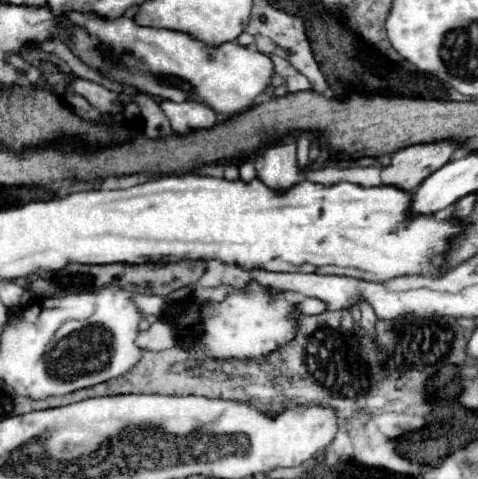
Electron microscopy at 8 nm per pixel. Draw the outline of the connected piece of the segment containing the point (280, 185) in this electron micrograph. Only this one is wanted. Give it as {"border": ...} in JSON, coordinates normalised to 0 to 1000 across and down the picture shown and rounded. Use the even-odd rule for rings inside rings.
{"border":[[[613,286],[588,290],[579,303],[567,303],[533,332],[538,370],[571,399],[600,399],[626,382],[626,353],[617,328],[621,303]]]}

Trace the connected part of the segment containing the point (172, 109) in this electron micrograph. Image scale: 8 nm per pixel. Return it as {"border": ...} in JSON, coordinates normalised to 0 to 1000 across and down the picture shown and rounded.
{"border":[[[341,211],[341,228],[370,282],[387,282],[387,273],[437,269],[437,265],[454,261],[450,232],[421,215],[408,215],[408,211],[391,211],[391,215]]]}

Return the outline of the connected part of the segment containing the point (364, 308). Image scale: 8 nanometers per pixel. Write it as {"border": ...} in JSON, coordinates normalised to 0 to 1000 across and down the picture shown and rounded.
{"border":[[[755,633],[755,683],[780,712],[785,712],[785,674],[789,674],[789,662],[780,645],[768,633]]]}

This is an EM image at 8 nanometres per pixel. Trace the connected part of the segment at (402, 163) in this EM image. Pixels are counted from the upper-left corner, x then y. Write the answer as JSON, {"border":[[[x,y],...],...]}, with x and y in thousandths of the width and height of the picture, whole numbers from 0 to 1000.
{"border":[[[910,294],[839,311],[822,319],[814,344],[797,353],[797,382],[860,399],[877,390],[877,382],[893,374],[906,357],[927,349],[952,307],[956,303],[948,303],[944,294]]]}

